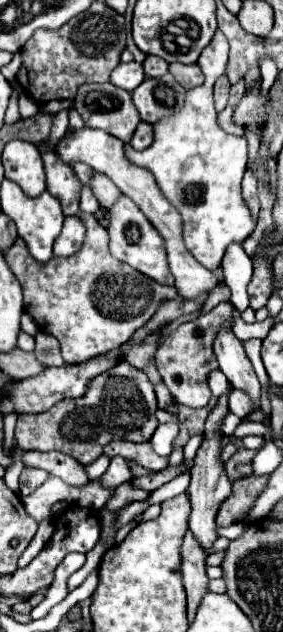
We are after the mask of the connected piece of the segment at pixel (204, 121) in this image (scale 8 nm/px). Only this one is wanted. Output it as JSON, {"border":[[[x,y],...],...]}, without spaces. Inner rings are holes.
{"border":[[[217,30],[213,40],[211,40],[211,44],[201,52],[201,56],[197,60],[199,68],[205,74],[205,82],[201,86],[197,86],[197,88],[187,90],[185,104],[183,104],[183,108],[179,112],[155,122],[155,140],[153,140],[153,144],[149,148],[137,152],[129,144],[125,146],[127,158],[133,164],[151,170],[151,174],[155,176],[155,182],[161,188],[163,196],[167,196],[167,200],[181,214],[185,246],[195,256],[195,260],[199,264],[203,264],[205,268],[209,268],[209,270],[215,270],[221,264],[225,248],[231,242],[241,244],[255,230],[255,220],[251,218],[251,212],[249,212],[247,204],[241,198],[241,180],[243,180],[245,166],[247,166],[247,140],[223,132],[219,128],[219,124],[217,124],[217,112],[213,108],[213,84],[215,84],[215,80],[219,76],[225,74],[227,56],[229,56],[227,38],[223,36],[223,32]]]}

